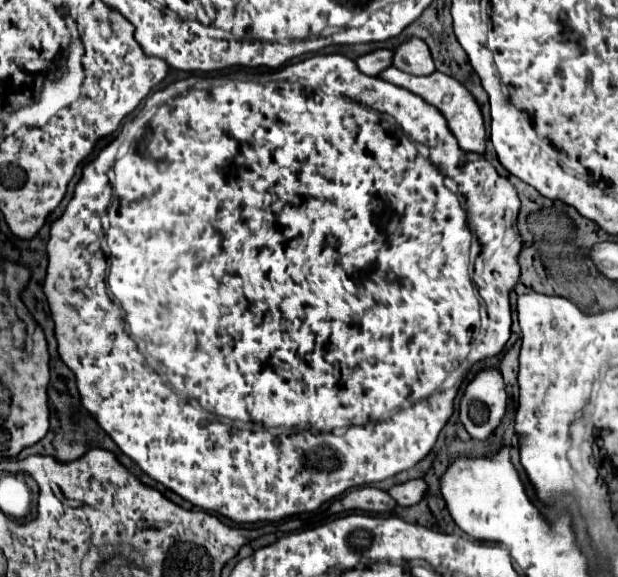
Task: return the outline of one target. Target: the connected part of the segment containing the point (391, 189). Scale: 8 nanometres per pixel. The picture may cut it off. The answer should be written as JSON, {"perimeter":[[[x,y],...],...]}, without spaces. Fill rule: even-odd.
{"perimeter":[[[313,55],[299,61],[291,65],[291,81],[225,81],[223,85],[207,89],[187,87],[183,93],[177,91],[181,91],[181,83],[170,84],[147,99],[147,105],[153,107],[139,113],[139,123],[147,125],[143,131],[135,130],[140,128],[135,118],[122,125],[117,139],[85,165],[83,177],[77,183],[75,195],[63,217],[51,225],[51,239],[47,243],[49,265],[43,291],[55,321],[59,355],[77,377],[83,407],[95,415],[103,431],[111,435],[117,447],[151,479],[163,483],[185,501],[205,511],[215,511],[235,523],[281,521],[299,513],[311,513],[321,503],[339,497],[347,489],[379,483],[411,469],[433,449],[439,431],[453,413],[453,399],[470,368],[478,361],[502,352],[509,341],[509,291],[519,279],[517,255],[523,247],[517,231],[521,203],[513,185],[499,177],[485,157],[463,153],[455,137],[451,137],[451,131],[447,131],[447,121],[443,121],[443,115],[435,107],[427,105],[407,89],[359,73],[355,61],[345,55]],[[144,133],[147,133],[151,155],[145,151]],[[415,143],[437,149],[439,167],[435,167],[429,157],[423,157]],[[122,148],[126,153],[116,160],[118,149]],[[111,167],[115,169],[113,198],[107,175]],[[437,169],[459,185],[459,193],[465,197],[465,211],[461,209],[459,197],[443,185],[443,175]],[[106,211],[110,220],[107,245],[111,257],[109,277],[103,281],[105,255],[101,251],[101,237],[104,236],[101,215]],[[467,225],[471,225],[471,231],[481,245],[473,265],[473,277],[469,275],[469,245],[473,237]],[[107,287],[117,303],[111,299]],[[479,295],[489,317],[489,327],[485,331],[487,338],[473,338],[473,331],[479,327]],[[337,427],[343,427],[345,431],[331,431]]]}

